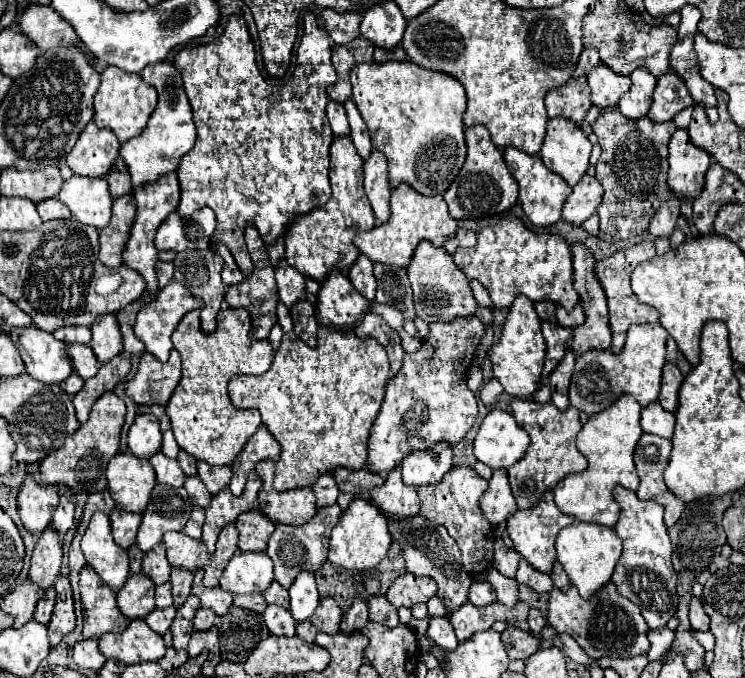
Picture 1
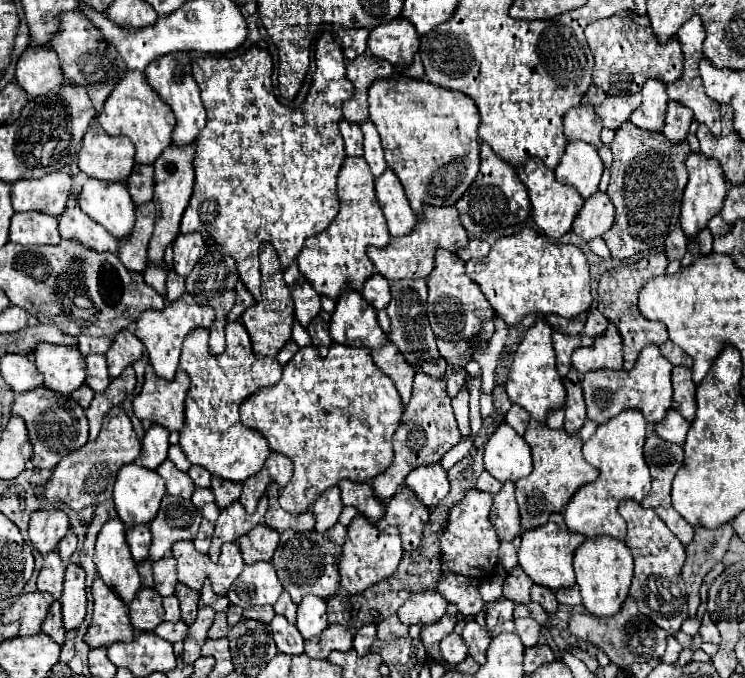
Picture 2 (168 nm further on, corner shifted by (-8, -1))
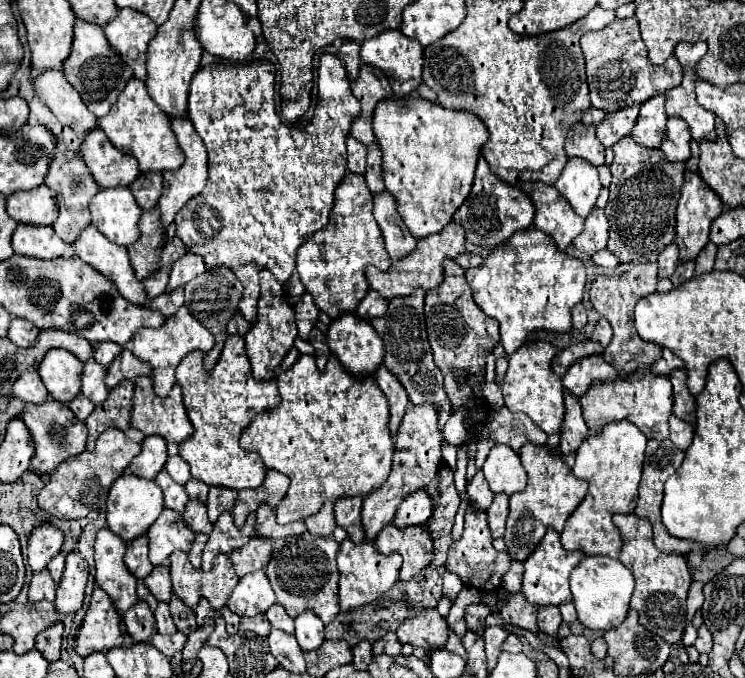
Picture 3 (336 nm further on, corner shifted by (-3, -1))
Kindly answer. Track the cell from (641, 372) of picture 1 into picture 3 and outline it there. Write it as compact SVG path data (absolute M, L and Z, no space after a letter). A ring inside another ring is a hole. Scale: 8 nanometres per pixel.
M641 369L631 373L627 379L615 379L615 381L601 381L593 383L585 395L579 399L583 407L583 419L589 427L589 433L595 435L601 431L607 423L627 419L635 423L647 439L667 439L669 437L669 417L671 417L671 407L673 407L673 393L671 393L671 383L665 375L655 375L649 369Z

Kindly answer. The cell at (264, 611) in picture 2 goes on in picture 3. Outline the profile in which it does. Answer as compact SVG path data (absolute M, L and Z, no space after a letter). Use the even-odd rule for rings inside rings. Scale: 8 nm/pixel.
M263 613L263 615L257 615L257 617L243 617L241 619L241 629L255 631L257 635L267 635L271 625L269 625L269 621L267 621L267 617Z

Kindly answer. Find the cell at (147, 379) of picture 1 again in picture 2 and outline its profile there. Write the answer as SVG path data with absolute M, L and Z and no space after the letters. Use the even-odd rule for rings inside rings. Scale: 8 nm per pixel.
M148 367L144 387L132 401L136 417L180 433L184 427L184 399L188 385L190 377L182 369L176 371L174 381L166 381Z

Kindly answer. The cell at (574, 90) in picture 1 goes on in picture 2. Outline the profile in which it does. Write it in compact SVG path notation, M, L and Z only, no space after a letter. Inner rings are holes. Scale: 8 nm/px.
M578 105L564 115L564 135L568 141L586 141L592 147L600 149L602 139L602 119L598 119L594 107Z

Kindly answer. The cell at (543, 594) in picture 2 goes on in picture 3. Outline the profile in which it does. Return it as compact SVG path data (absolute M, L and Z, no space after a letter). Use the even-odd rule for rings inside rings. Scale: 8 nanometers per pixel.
M553 605L539 607L539 629L549 633L551 637L557 637L557 629L561 625L561 613Z

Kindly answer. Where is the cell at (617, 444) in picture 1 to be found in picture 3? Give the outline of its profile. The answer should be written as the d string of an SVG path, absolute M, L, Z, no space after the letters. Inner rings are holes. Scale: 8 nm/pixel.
M615 421L603 427L601 433L587 437L577 449L577 459L573 473L589 483L589 491L579 507L569 515L563 531L561 543L569 551L583 551L585 555L607 555L619 557L621 533L613 525L613 513L631 513L637 503L637 485L641 481L643 457L645 457L647 437L637 425L629 421Z

